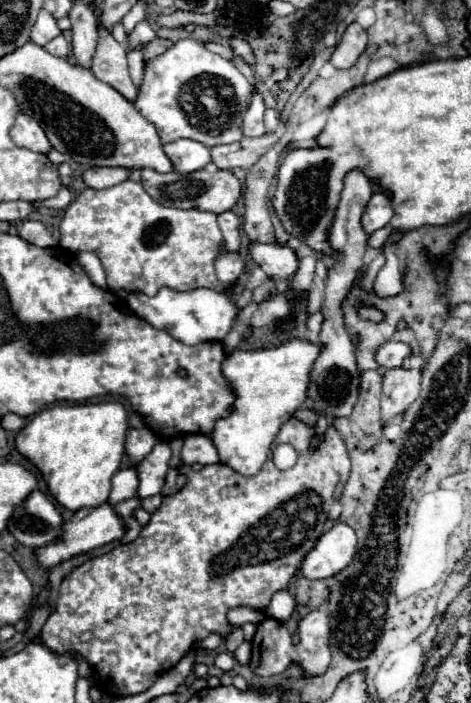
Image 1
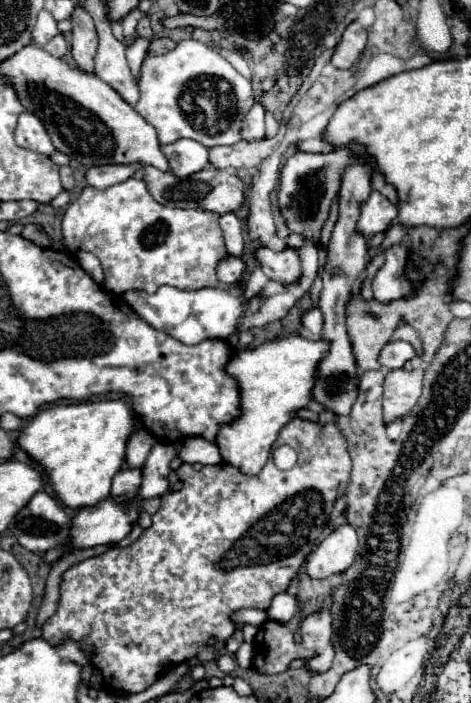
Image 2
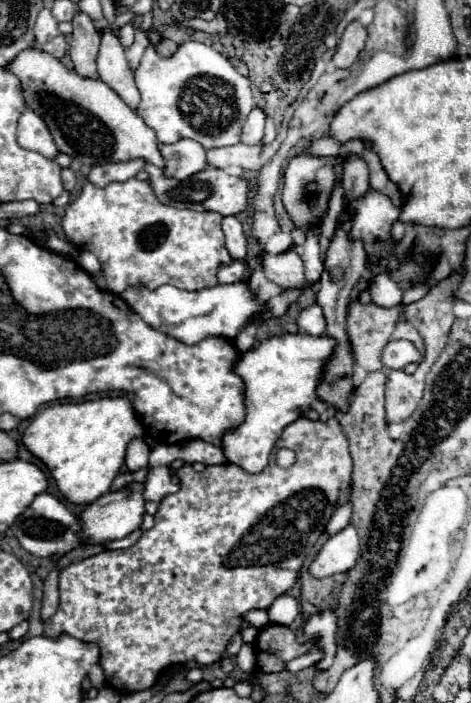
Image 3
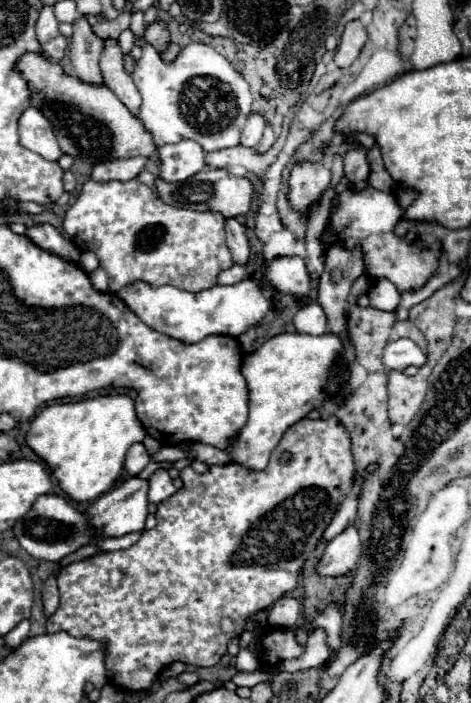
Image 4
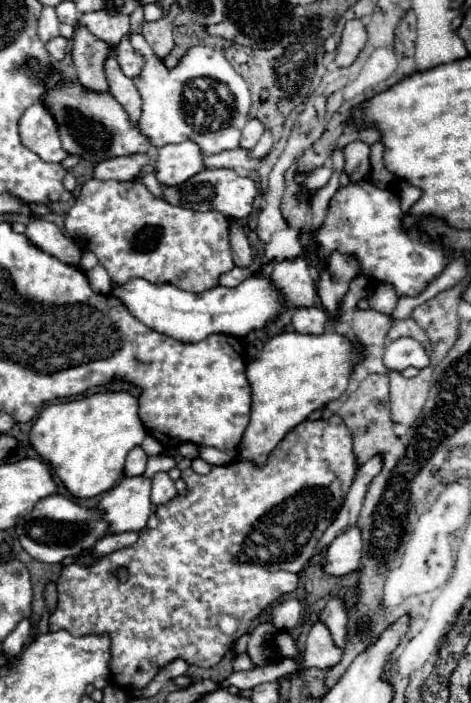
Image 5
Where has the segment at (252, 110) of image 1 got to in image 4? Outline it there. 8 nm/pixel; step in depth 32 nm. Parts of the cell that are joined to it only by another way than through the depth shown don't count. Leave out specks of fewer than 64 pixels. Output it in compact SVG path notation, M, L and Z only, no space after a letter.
M250 114L246 126L242 130L242 144L244 146L258 146L264 132L264 118L260 114Z

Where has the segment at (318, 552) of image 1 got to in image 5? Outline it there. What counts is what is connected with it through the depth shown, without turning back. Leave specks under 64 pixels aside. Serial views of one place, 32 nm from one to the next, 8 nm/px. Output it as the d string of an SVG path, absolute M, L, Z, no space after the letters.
M356 526L348 532L336 536L336 540L326 548L322 570L330 576L344 576L356 572L362 558L362 538Z

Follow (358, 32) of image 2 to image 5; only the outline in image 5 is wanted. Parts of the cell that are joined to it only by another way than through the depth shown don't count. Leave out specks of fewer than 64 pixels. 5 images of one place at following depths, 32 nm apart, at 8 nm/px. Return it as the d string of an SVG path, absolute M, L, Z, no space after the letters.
M360 20L346 22L344 32L342 32L342 42L336 48L336 64L338 66L350 66L358 58L364 44L366 44L364 24Z

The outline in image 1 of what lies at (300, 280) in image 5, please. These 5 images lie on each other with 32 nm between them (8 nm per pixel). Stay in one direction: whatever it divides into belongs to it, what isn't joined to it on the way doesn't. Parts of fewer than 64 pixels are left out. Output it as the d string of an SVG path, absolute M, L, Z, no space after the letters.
M250 242L248 244L248 252L252 256L252 260L256 264L260 264L260 268L272 276L274 280L280 278L288 278L298 270L298 258L294 254L294 250L290 250L284 244L276 244L276 242Z

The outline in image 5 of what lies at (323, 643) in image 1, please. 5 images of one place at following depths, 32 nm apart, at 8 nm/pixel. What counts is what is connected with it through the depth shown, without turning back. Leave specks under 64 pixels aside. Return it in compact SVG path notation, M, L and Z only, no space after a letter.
M338 598L328 600L328 604L320 613L320 620L324 620L324 624L328 624L328 630L338 648L343 648L346 642L346 616L348 616L348 612L346 612L342 600L338 600Z

